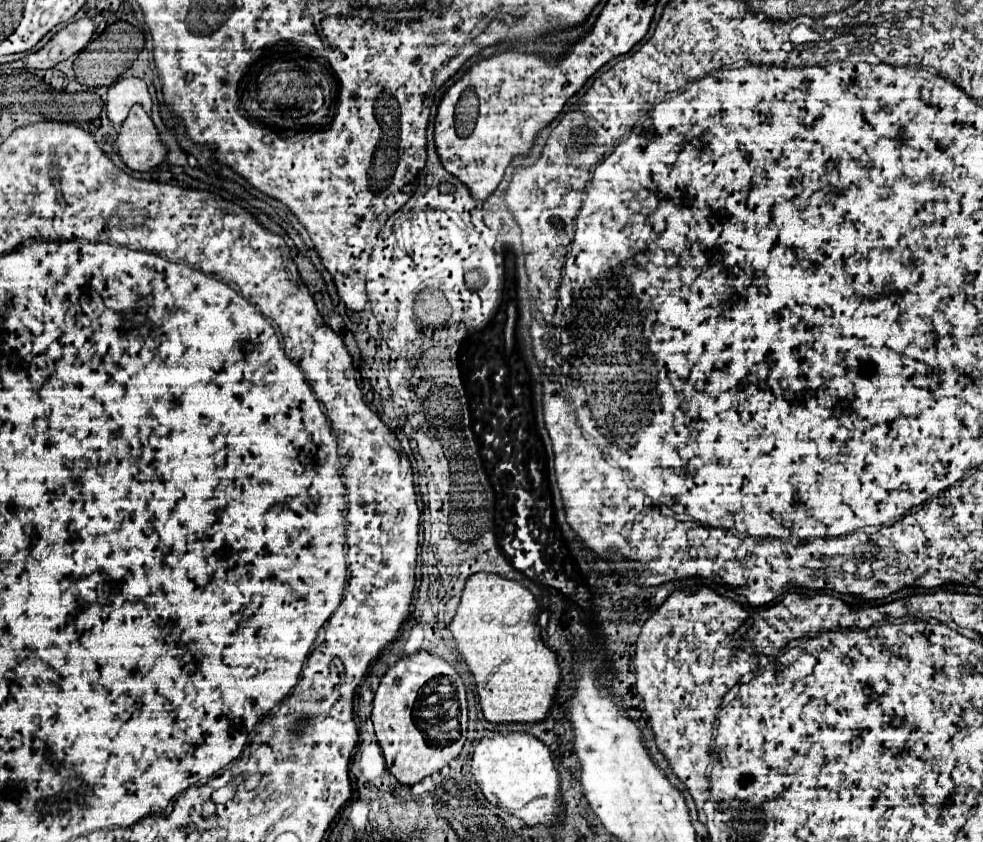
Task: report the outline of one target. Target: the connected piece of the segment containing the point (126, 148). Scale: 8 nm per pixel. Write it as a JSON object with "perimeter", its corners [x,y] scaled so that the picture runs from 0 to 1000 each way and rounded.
{"perimeter":[[[134,126],[130,140],[124,145],[118,178],[134,202],[142,204],[159,200],[171,181],[153,135],[146,133],[144,126]]]}

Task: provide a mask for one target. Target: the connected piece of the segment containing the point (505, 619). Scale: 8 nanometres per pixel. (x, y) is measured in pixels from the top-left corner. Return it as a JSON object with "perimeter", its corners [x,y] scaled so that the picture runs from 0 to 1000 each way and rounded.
{"perimeter":[[[484,679],[474,689],[470,715],[464,724],[464,732],[458,739],[458,751],[462,755],[464,772],[470,777],[478,798],[482,800],[492,853],[503,860],[547,857],[547,855],[553,855],[560,846],[562,829],[570,810],[570,793],[566,786],[566,777],[560,770],[555,770],[553,762],[547,758],[545,724],[547,724],[547,717],[541,703],[533,698],[529,691],[513,686],[509,682]]]}

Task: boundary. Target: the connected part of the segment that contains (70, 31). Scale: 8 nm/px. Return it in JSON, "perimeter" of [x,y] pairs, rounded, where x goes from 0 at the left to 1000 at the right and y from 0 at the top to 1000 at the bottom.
{"perimeter":[[[92,21],[77,24],[59,36],[43,57],[43,81],[53,81],[73,64],[83,62],[90,55],[96,36],[98,33]]]}

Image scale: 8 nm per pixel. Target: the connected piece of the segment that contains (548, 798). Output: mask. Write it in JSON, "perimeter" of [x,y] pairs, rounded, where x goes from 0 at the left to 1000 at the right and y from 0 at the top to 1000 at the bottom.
{"perimeter":[[[496,869],[501,874],[492,874],[480,898],[480,922],[488,933],[494,950],[521,969],[531,971],[537,981],[553,979],[560,981],[564,971],[572,964],[570,955],[570,926],[568,917],[562,907],[560,891],[537,869]]]}

